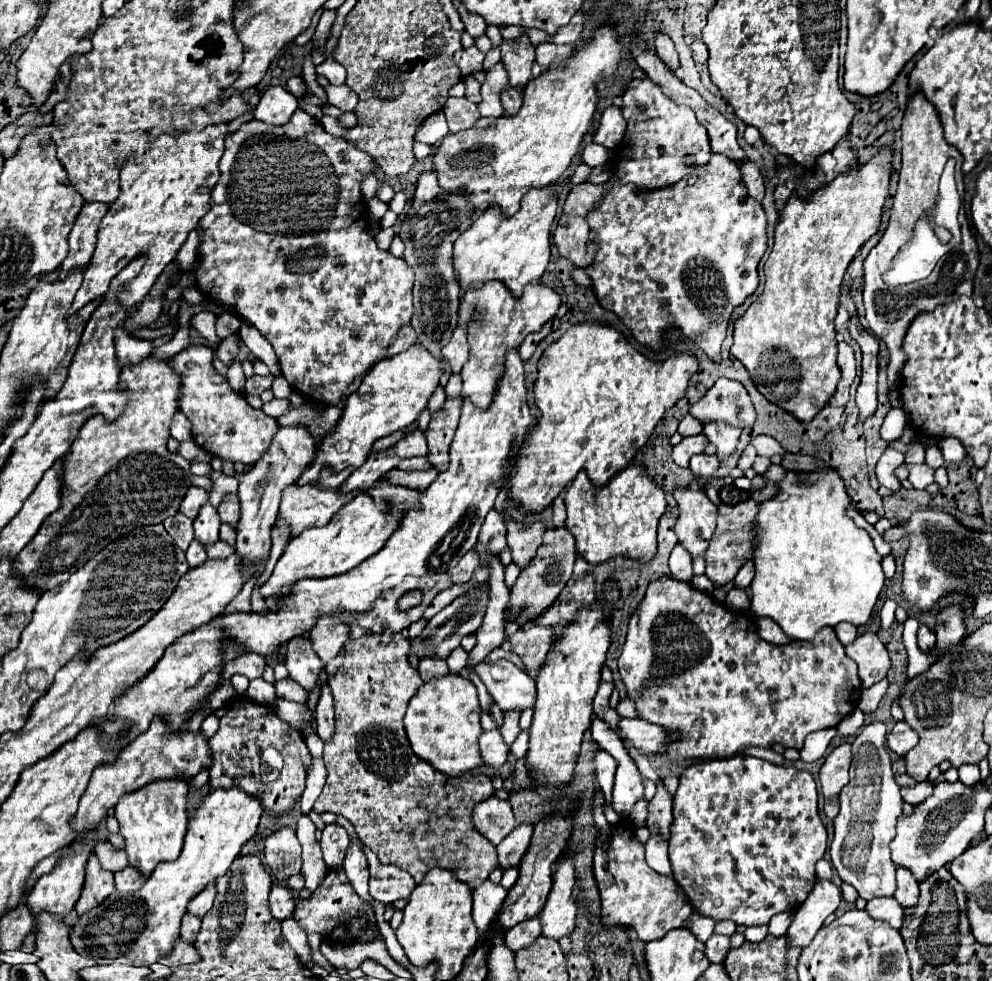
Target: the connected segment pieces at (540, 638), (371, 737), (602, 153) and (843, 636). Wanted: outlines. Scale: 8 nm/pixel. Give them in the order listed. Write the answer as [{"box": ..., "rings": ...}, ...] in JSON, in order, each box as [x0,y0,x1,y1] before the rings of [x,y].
[{"box":[506,624,558,678],"rings":[[[530,624],[528,628],[520,628],[516,634],[506,636],[510,650],[522,658],[522,664],[532,678],[546,664],[546,656],[550,654],[556,638],[558,636],[542,624]]]},{"box":[314,634,498,888],"rings":[[[370,634],[370,636],[362,636],[358,640],[348,640],[344,644],[344,662],[342,666],[336,670],[334,676],[328,678],[328,684],[332,688],[332,694],[334,694],[334,710],[336,710],[336,732],[334,736],[330,738],[330,742],[324,744],[324,762],[326,762],[326,768],[328,768],[328,780],[326,780],[326,786],[320,794],[320,798],[316,800],[314,804],[314,810],[318,814],[322,812],[334,812],[334,814],[340,814],[344,816],[356,830],[360,842],[364,846],[368,846],[382,864],[394,864],[402,870],[406,870],[416,882],[422,882],[422,878],[426,876],[428,870],[432,868],[444,868],[444,870],[450,870],[456,874],[456,878],[460,882],[466,882],[470,888],[474,886],[480,886],[484,880],[488,880],[488,874],[492,870],[498,868],[498,854],[496,854],[496,846],[490,844],[482,834],[476,832],[476,828],[472,826],[472,810],[478,802],[484,802],[486,798],[490,798],[494,794],[494,788],[492,788],[492,780],[484,774],[474,774],[474,772],[468,772],[464,776],[456,776],[456,778],[450,778],[442,772],[436,772],[430,764],[422,762],[420,758],[416,758],[416,754],[410,750],[410,742],[406,738],[406,732],[404,732],[404,726],[402,726],[402,718],[404,718],[404,712],[408,708],[408,702],[410,698],[418,692],[418,688],[424,684],[422,678],[418,676],[418,670],[410,666],[408,662],[408,650],[410,650],[410,642],[402,636],[402,634]]]},{"box":[582,144,608,166],"rings":[[[588,144],[584,150],[582,150],[582,162],[588,164],[588,166],[602,166],[608,162],[608,150],[602,148],[600,144]]]},{"box":[834,622,858,646],"rings":[[[846,622],[834,626],[834,632],[836,632],[838,640],[840,640],[844,646],[850,644],[852,640],[856,640],[856,636],[858,636],[858,630],[856,630],[852,624],[846,624]]]}]

